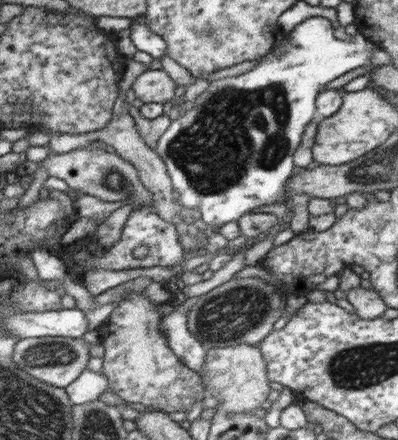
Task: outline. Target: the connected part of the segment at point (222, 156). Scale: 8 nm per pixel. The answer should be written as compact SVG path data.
M321 16L307 18L301 23L298 23L288 35L290 37L290 40L286 41L288 44L284 44L284 48L282 48L280 52L276 52L276 54L271 51L270 55L266 54L266 56L259 58L258 63L254 65L254 69L250 69L250 71L243 75L236 75L236 77L214 79L214 81L208 85L208 88L204 90L204 93L192 101L190 105L187 105L184 109L177 111L173 115L168 130L159 138L155 153L164 161L167 172L171 177L173 188L180 194L179 204L184 210L195 210L197 218L202 221L202 227L205 229L209 229L216 224L226 224L232 221L238 221L242 215L252 212L253 209L264 205L276 204L281 197L284 196L286 182L288 182L288 178L292 177L291 171L294 171L294 153L300 146L304 131L306 130L306 125L316 118L317 106L315 102L318 95L321 91L324 91L324 87L326 87L328 83L338 79L349 71L369 64L373 49L377 47L373 42L369 43L361 40L355 43L342 42L334 36L334 27L332 23L327 18Z

